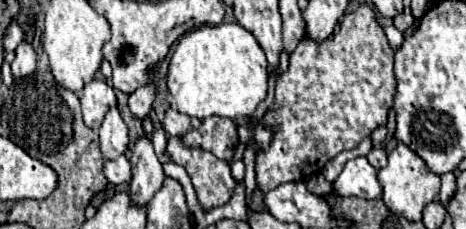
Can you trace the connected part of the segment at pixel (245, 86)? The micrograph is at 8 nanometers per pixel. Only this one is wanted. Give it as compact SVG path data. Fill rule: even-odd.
M240 24L202 26L184 34L168 62L168 92L174 96L178 110L200 120L208 116L244 118L266 98L268 70L266 56L256 38Z

